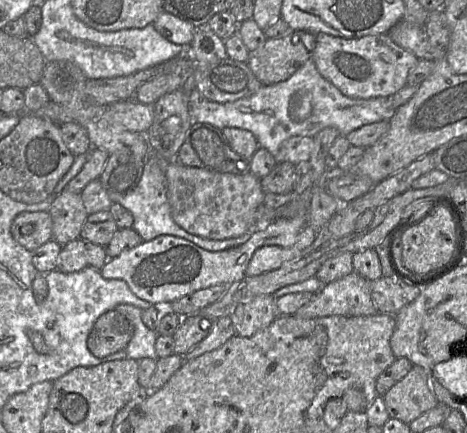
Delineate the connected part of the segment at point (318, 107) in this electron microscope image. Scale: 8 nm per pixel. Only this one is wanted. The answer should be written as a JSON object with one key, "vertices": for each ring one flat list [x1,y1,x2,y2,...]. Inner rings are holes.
{"vertices":[[313,58,287,80,262,86,251,96,227,103,205,98,199,106,189,105,191,124,201,122,221,130,226,127,249,130,257,138,259,146,273,156,278,154,281,144,290,137,313,137,327,127,333,127,340,135,346,136,361,126,389,121,396,109,390,98,356,99,345,96,320,74]]}

